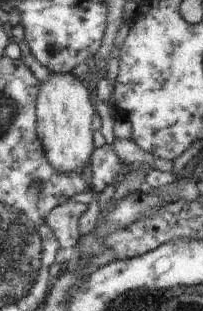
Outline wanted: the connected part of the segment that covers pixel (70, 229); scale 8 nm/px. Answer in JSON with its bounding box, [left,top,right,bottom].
[47,200,88,248]

